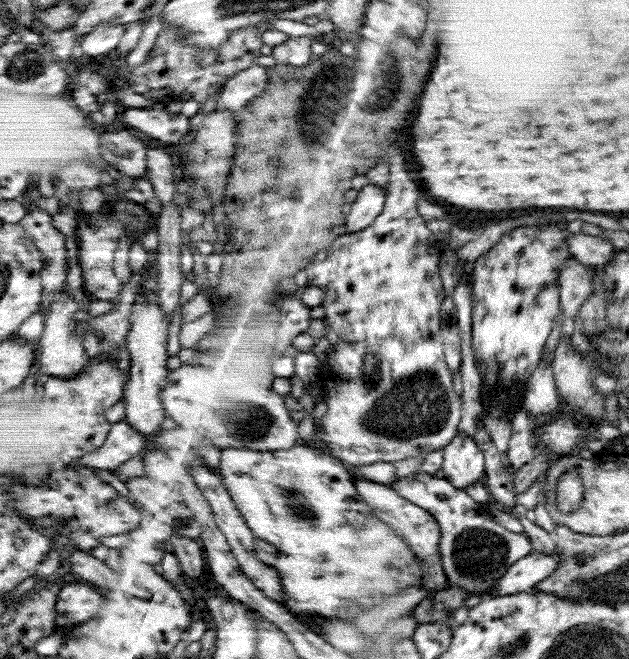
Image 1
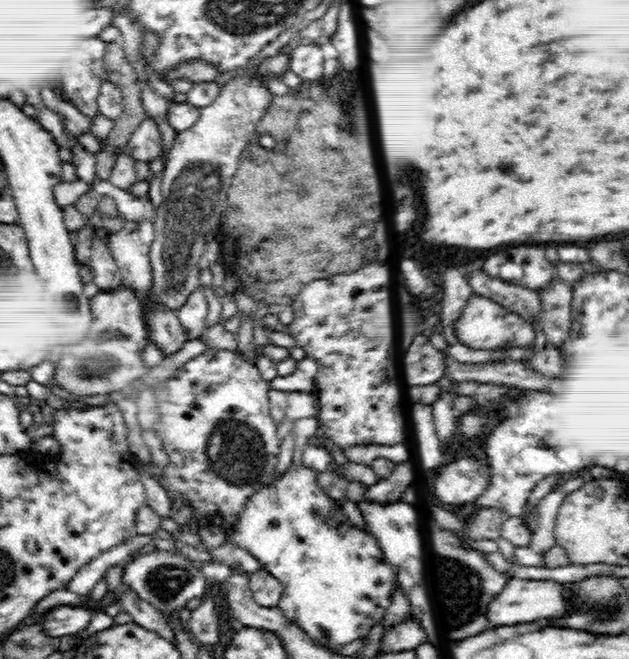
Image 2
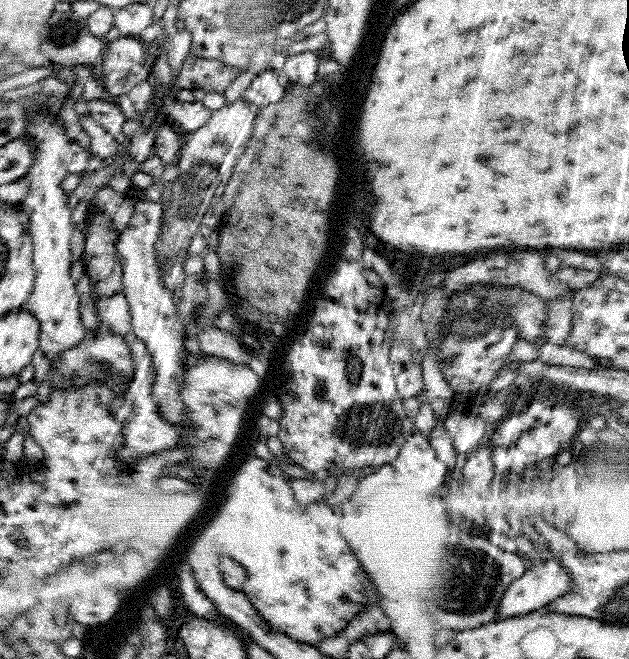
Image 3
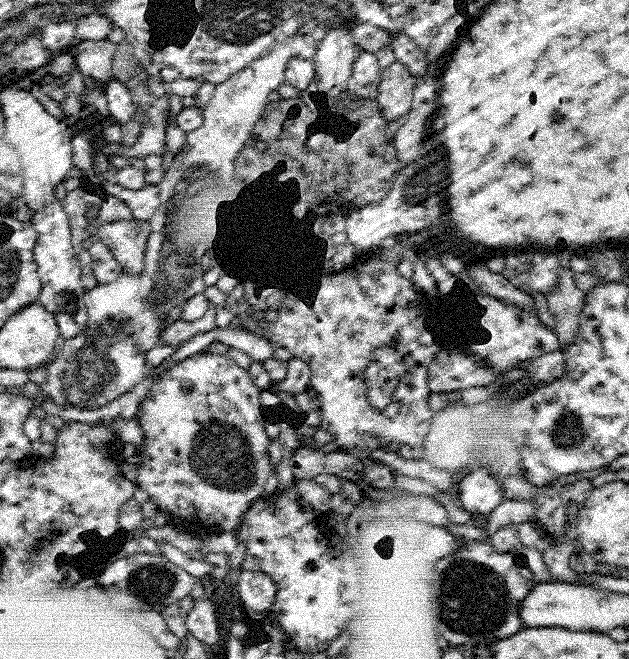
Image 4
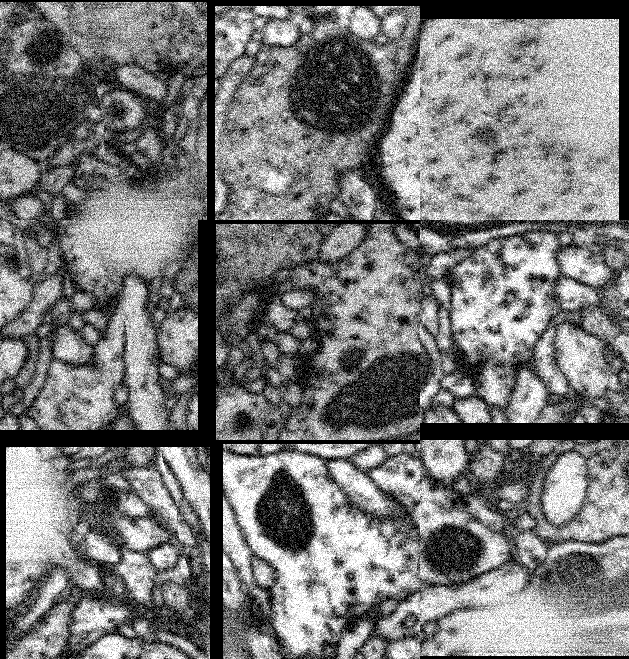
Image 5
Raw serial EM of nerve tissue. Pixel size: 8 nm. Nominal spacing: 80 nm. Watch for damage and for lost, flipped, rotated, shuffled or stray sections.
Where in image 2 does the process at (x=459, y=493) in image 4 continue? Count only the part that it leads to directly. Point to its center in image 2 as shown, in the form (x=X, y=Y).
(x=460, y=482)

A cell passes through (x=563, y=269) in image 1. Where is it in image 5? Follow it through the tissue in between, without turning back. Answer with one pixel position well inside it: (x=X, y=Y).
(x=571, y=295)

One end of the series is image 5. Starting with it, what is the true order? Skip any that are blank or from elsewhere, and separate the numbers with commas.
5, 1, 3, 2, 4

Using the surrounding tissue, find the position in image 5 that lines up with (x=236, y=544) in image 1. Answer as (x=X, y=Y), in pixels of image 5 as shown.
(x=238, y=567)

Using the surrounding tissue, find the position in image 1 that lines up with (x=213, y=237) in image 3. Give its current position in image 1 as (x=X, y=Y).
(x=221, y=264)

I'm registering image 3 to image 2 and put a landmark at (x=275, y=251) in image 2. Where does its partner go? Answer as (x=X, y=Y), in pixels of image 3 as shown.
(x=271, y=258)

